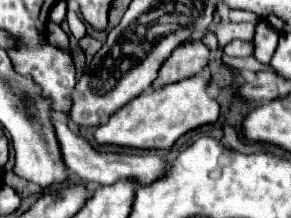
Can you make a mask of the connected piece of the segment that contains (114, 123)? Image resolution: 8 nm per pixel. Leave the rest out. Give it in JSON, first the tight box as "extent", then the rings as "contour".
{"extent":[95,77,217,149],"contour":[[[191,77],[165,85],[163,89],[147,89],[113,113],[105,125],[99,125],[95,129],[95,141],[99,145],[119,145],[131,149],[169,149],[187,131],[217,121],[217,101],[205,93],[205,87],[207,79]]]}

